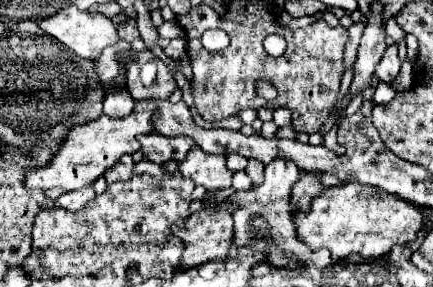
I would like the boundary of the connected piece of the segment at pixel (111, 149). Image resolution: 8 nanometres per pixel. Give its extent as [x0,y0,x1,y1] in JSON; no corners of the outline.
[23,100,155,192]

